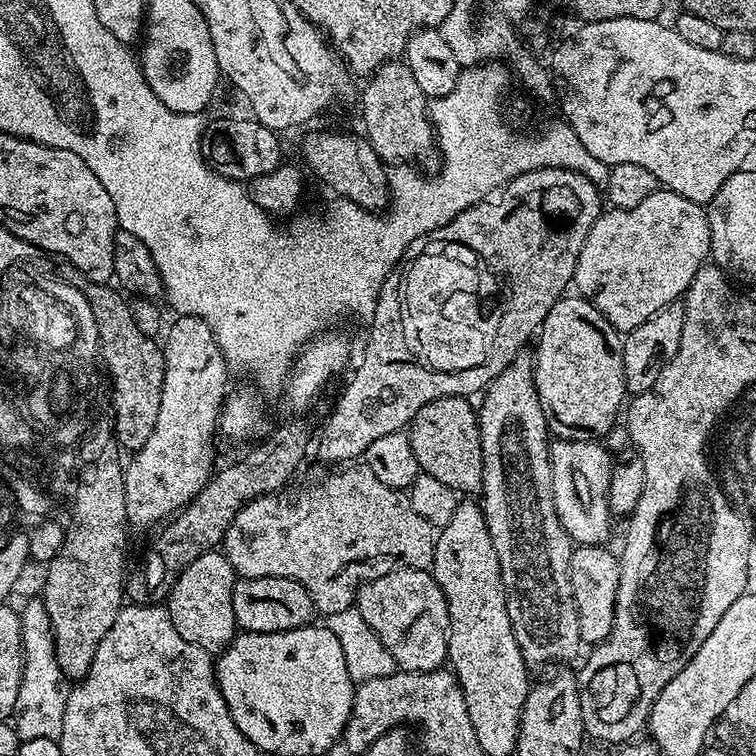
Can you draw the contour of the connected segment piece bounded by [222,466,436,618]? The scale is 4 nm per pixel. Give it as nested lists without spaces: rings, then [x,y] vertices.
[[[344,466],[329,472],[321,484],[312,484],[293,496],[260,496],[242,506],[222,545],[237,577],[273,576],[302,582],[324,618],[355,605],[356,588],[343,588],[340,583],[359,564],[376,568],[372,570],[377,573],[397,566],[428,570],[436,549],[432,525],[416,513],[401,489],[378,482],[367,466]]]

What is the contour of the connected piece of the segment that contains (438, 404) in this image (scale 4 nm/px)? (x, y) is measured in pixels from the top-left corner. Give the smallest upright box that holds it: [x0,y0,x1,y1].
[406,396,484,494]

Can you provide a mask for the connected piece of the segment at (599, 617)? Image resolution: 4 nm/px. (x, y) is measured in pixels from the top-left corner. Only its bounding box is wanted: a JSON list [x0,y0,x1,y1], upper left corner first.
[570,544,620,646]

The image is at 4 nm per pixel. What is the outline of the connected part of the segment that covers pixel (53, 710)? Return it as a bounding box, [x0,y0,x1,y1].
[14,598,69,741]

